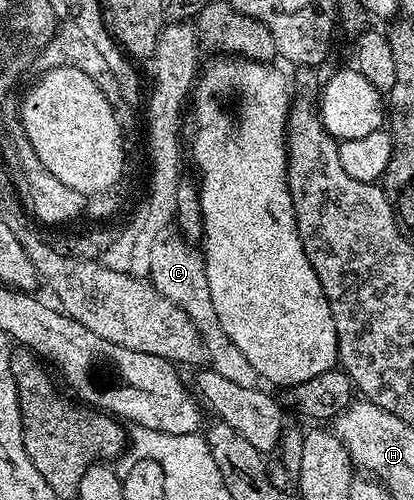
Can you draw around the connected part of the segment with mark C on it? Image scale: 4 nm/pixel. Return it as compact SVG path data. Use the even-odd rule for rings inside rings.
M180 236L169 237L158 238L151 248L148 281L153 283L153 287L160 294L167 296L167 300L179 304L179 308L183 308L183 312L191 316L209 353L208 365L215 372L219 372L219 376L227 376L227 380L240 384L242 388L257 386L259 375L255 368L251 368L251 360L247 360L247 356L243 356L243 352L239 352L239 348L231 344L227 332L223 332L223 324L219 324L219 316L215 316L215 304L211 304L211 288L207 288L207 272L202 251L192 250L189 247L192 245Z

